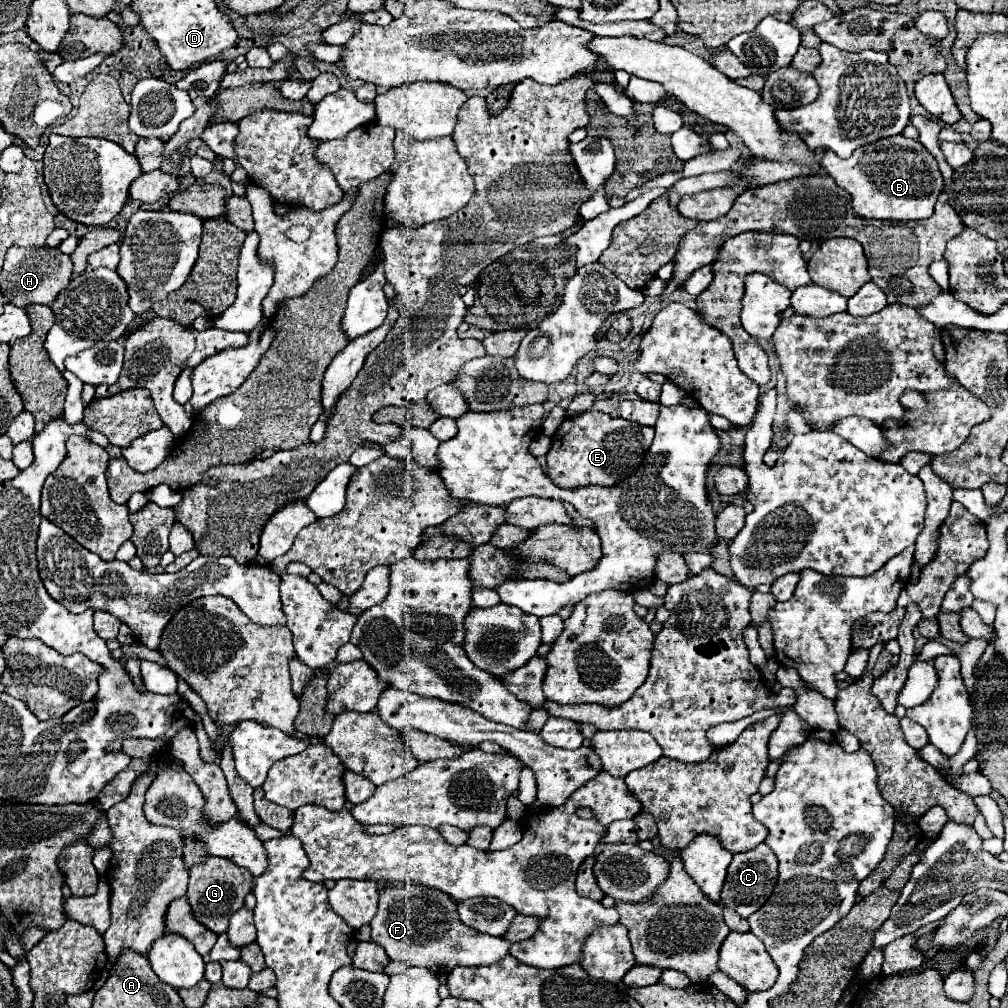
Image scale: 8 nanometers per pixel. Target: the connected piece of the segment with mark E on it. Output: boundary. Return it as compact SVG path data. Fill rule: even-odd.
M588 410L574 414L552 436L552 448L546 454L548 478L560 488L580 486L616 486L636 472L644 462L644 456L654 440L654 428L628 422L624 418L612 418L610 414Z

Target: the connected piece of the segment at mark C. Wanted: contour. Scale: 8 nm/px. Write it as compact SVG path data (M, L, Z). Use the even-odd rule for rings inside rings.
M760 844L748 852L738 852L738 854L734 854L732 864L728 866L720 904L734 910L740 918L748 918L770 898L770 894L776 886L776 880L778 880L778 860L766 844Z

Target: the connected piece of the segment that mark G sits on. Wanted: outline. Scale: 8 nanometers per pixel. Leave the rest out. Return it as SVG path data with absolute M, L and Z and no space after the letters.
M206 856L204 862L196 864L190 870L190 886L188 886L188 900L196 914L196 918L216 934L226 932L230 916L244 906L244 896L252 892L252 874L248 870L232 864L228 858L220 856Z

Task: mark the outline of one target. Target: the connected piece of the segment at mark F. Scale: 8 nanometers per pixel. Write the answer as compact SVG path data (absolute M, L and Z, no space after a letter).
M398 882L398 886L392 884L382 888L378 910L370 928L372 940L386 950L390 960L400 960L408 966L424 966L436 974L456 966L496 964L510 952L512 946L506 938L492 938L490 934L468 928L458 916L456 902L448 894L424 884Z

